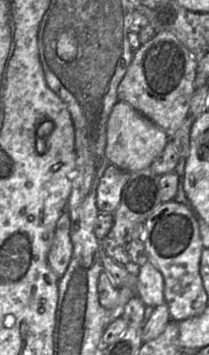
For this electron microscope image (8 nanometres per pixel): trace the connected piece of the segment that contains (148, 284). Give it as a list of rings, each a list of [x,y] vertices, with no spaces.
[[[149,260],[138,268],[136,295],[145,306],[155,308],[165,303],[163,276]]]

